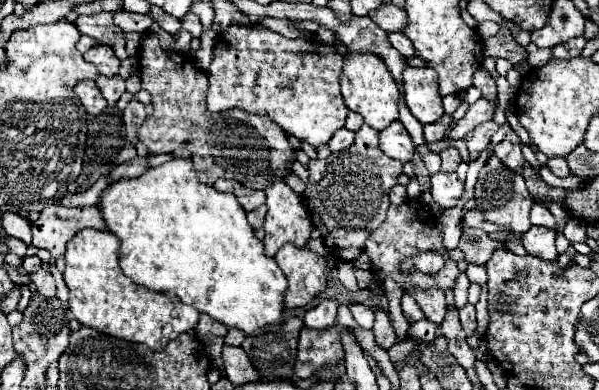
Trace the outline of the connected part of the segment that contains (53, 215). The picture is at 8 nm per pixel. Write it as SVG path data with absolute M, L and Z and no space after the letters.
M51 204L41 210L37 222L31 224L33 246L45 248L53 258L63 256L65 244L83 228L105 230L105 220L97 206L65 208L61 204Z

